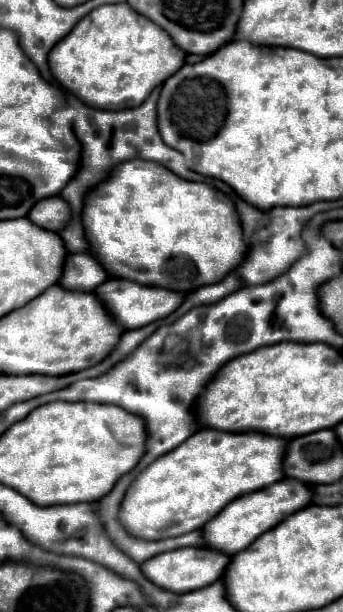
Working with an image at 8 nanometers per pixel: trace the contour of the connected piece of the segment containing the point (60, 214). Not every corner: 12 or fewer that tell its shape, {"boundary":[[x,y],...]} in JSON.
{"boundary":[[60,196],[40,200],[26,218],[44,230],[58,232],[70,208]]}

